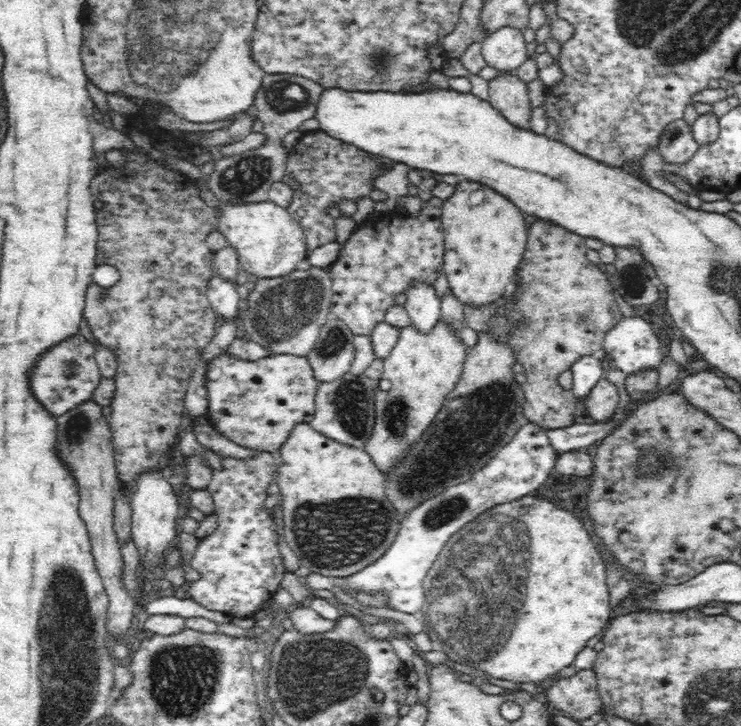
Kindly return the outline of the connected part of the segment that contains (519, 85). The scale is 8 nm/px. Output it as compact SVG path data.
M499 72L499 75L488 81L488 103L498 110L502 117L517 125L521 129L530 131L531 106L530 98L528 97L528 89L526 89L526 82L522 81L520 77L513 72Z

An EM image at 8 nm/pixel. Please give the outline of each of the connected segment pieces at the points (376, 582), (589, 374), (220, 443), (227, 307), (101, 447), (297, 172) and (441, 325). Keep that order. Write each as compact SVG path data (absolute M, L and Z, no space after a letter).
M533 422L521 426L510 444L503 446L494 459L479 469L470 480L445 489L441 495L426 499L425 503L410 512L405 522L402 522L394 544L380 560L345 579L332 578L332 582L343 590L355 588L372 594L386 592L398 612L420 612L426 600L424 580L439 555L444 552L445 544L451 536L486 510L530 495L547 482L548 476L554 472L559 454L554 450L546 432L545 428Z
M592 355L582 356L569 368L572 371L573 385L571 393L581 403L600 378L604 377L599 359Z
M202 414L194 418L192 432L200 445L222 457L250 458L254 450L231 442L209 421L207 415Z
M214 272L207 297L216 318L233 319L241 313L236 284L220 277L218 273Z
M94 399L86 400L72 411L65 412L56 419L56 455L78 487L79 516L88 529L95 567L107 593L108 634L122 636L128 632L132 618L135 618L136 606L126 590L124 557L121 555L121 545L114 525L115 495L120 483L113 456L111 426L106 418L102 407Z
M321 130L304 133L288 154L286 172L296 180L298 188L293 192L292 202L287 206L294 220L304 229L308 238L308 248L312 250L318 244L335 243L334 218L326 214L340 198L357 201L368 196L372 190L372 178L388 172L371 155L351 144L331 138Z
M439 319L435 322L434 328L427 331L420 331L411 323L399 330L398 342L394 345L392 352L383 358L383 372L380 376L380 387L375 390L375 412L376 424L373 434L370 435L370 442L363 449L373 458L374 465L382 470L384 474L394 466L396 460L402 458L402 454L410 449L423 432L433 423L438 411L443 407L446 395L452 392L465 364L469 347L462 343L459 331L453 330L449 324Z

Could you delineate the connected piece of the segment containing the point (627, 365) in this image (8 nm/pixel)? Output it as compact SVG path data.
M624 317L604 334L602 349L624 374L658 370L662 364L660 340L651 323L641 317Z

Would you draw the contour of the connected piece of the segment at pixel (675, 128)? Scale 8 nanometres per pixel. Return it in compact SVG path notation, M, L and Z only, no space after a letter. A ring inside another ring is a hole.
M684 119L670 123L665 128L659 143L659 153L665 162L678 161L678 163L683 163L688 161L699 147L699 144L694 140L691 127Z

